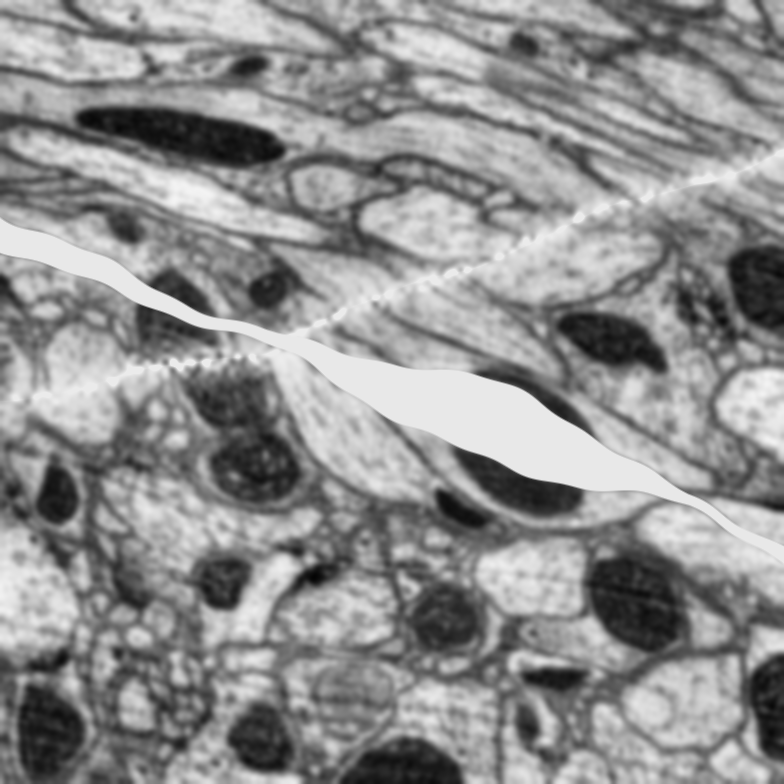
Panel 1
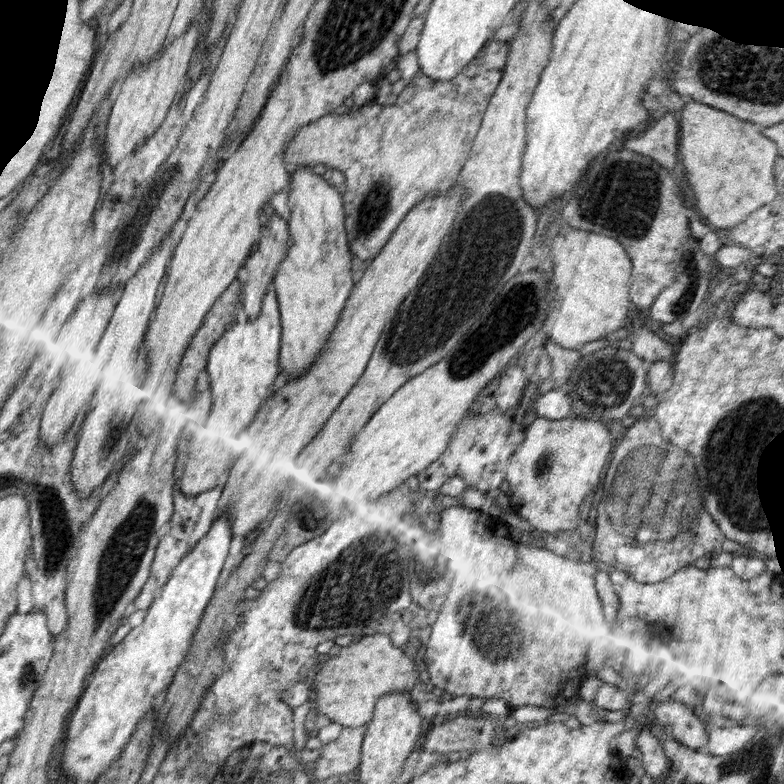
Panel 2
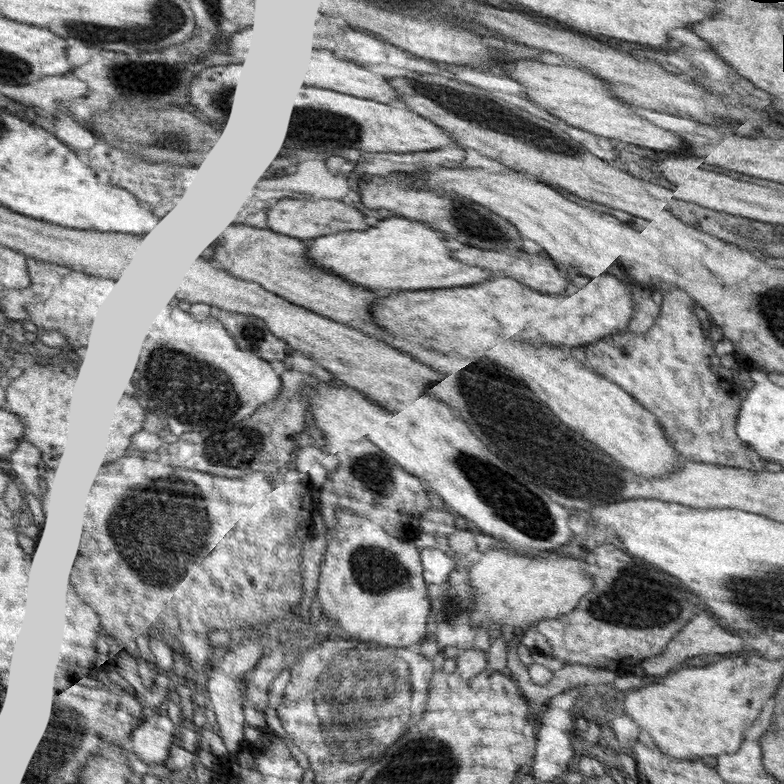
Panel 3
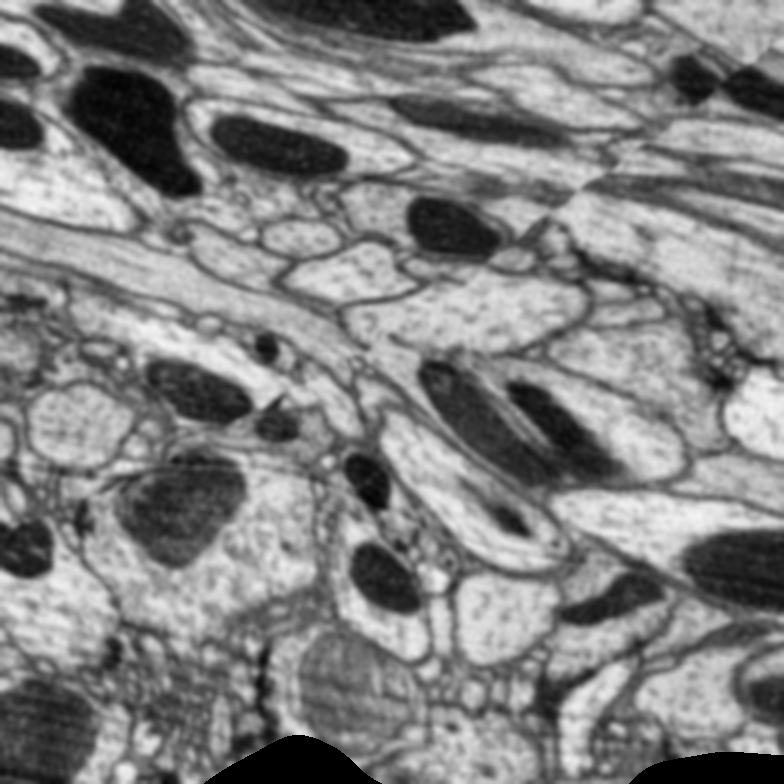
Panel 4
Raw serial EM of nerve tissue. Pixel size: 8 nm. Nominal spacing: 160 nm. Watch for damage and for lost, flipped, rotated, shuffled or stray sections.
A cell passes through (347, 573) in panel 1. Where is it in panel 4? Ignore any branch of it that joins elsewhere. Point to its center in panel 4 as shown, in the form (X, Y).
(374, 587)

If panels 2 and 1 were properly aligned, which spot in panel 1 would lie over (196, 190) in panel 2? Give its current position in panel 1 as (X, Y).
(565, 142)

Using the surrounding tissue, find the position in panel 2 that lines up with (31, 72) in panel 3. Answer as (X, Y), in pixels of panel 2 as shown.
(42, 663)

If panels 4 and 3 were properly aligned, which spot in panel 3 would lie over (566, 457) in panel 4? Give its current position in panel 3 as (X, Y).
(594, 463)

